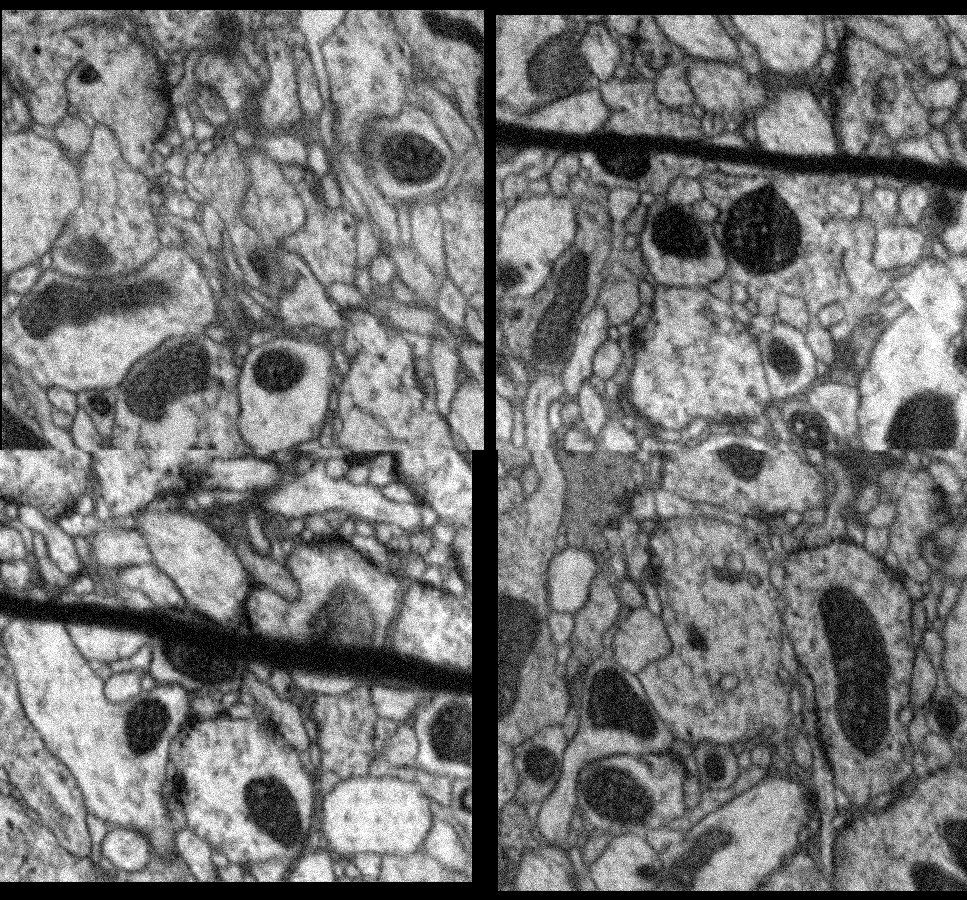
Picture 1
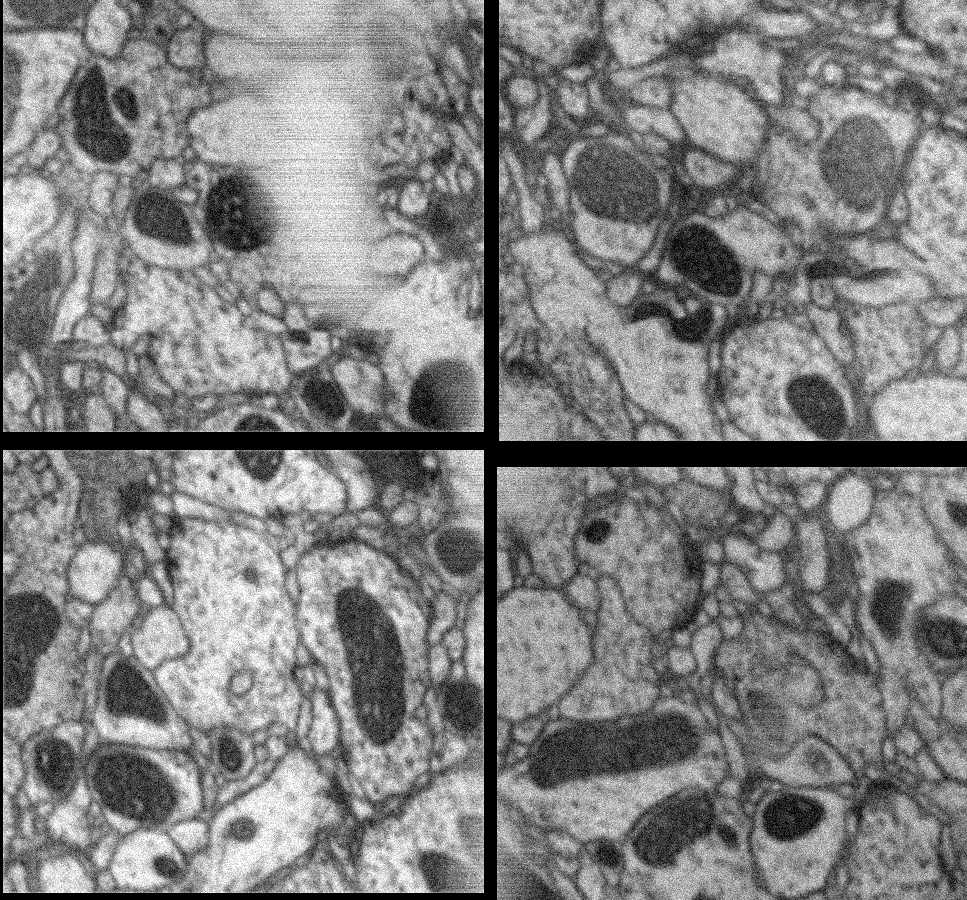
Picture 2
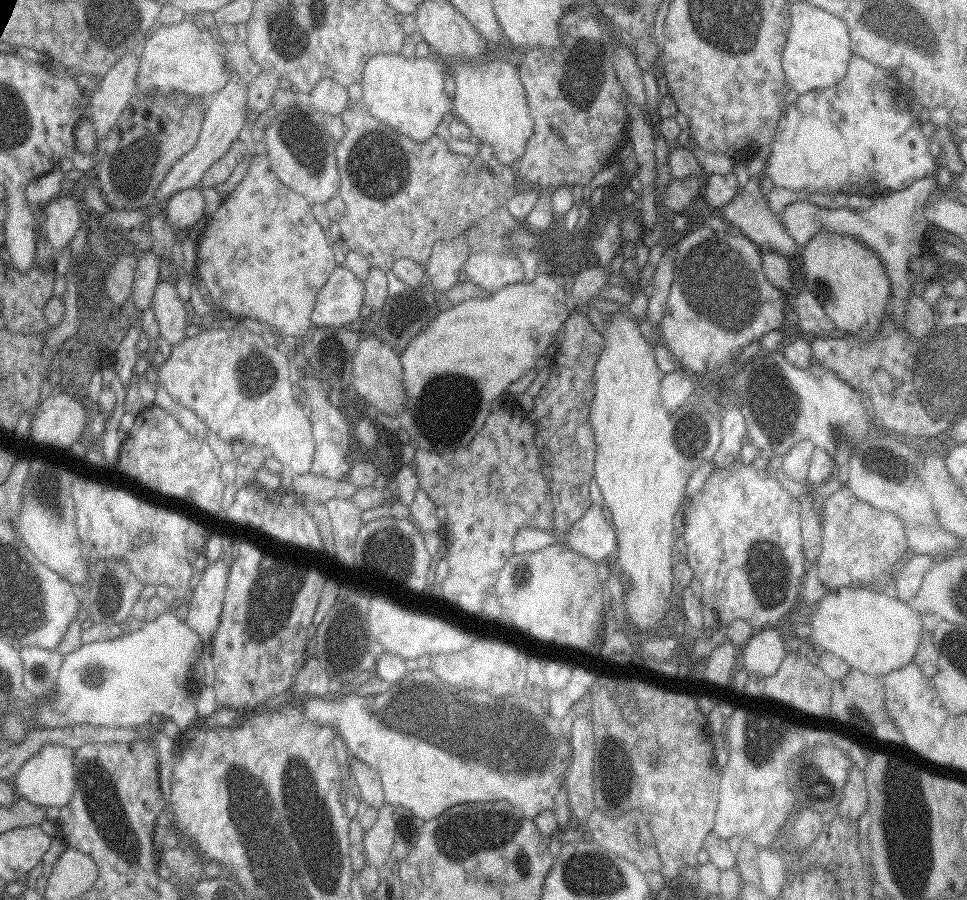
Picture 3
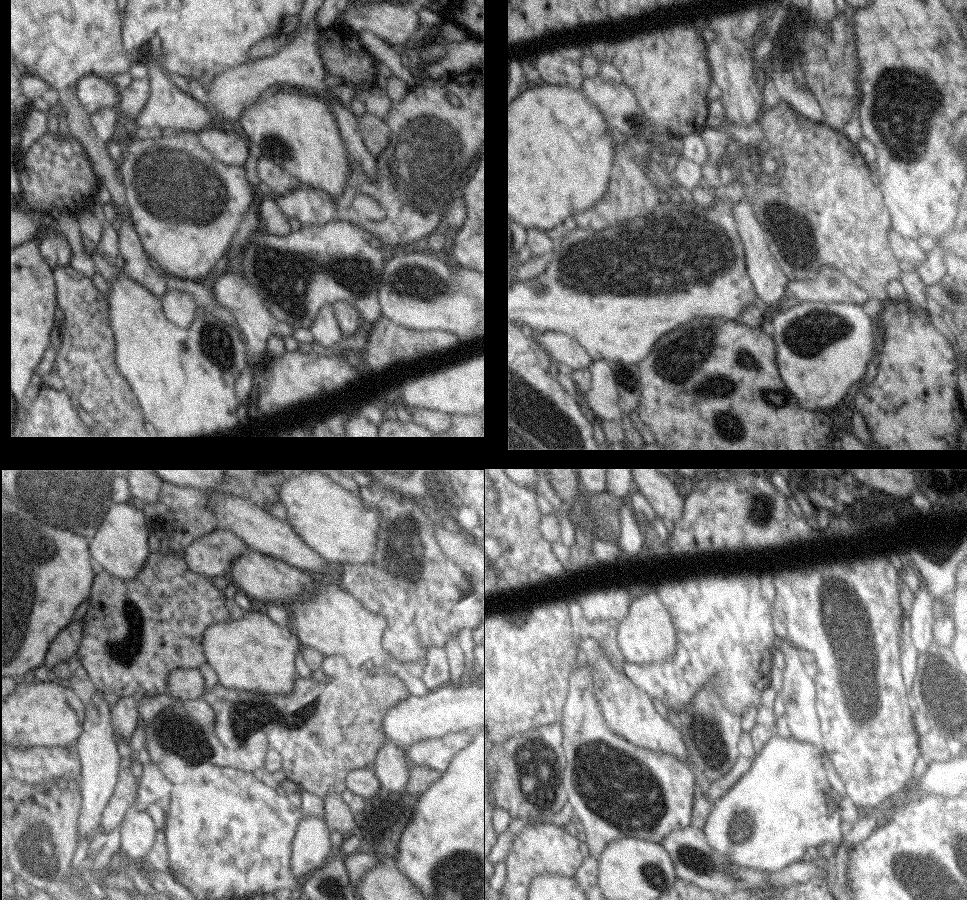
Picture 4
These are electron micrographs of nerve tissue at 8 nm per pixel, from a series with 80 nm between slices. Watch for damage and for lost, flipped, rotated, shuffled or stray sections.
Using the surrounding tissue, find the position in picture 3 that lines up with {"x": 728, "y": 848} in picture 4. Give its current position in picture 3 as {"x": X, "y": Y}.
{"x": 84, "y": 690}

